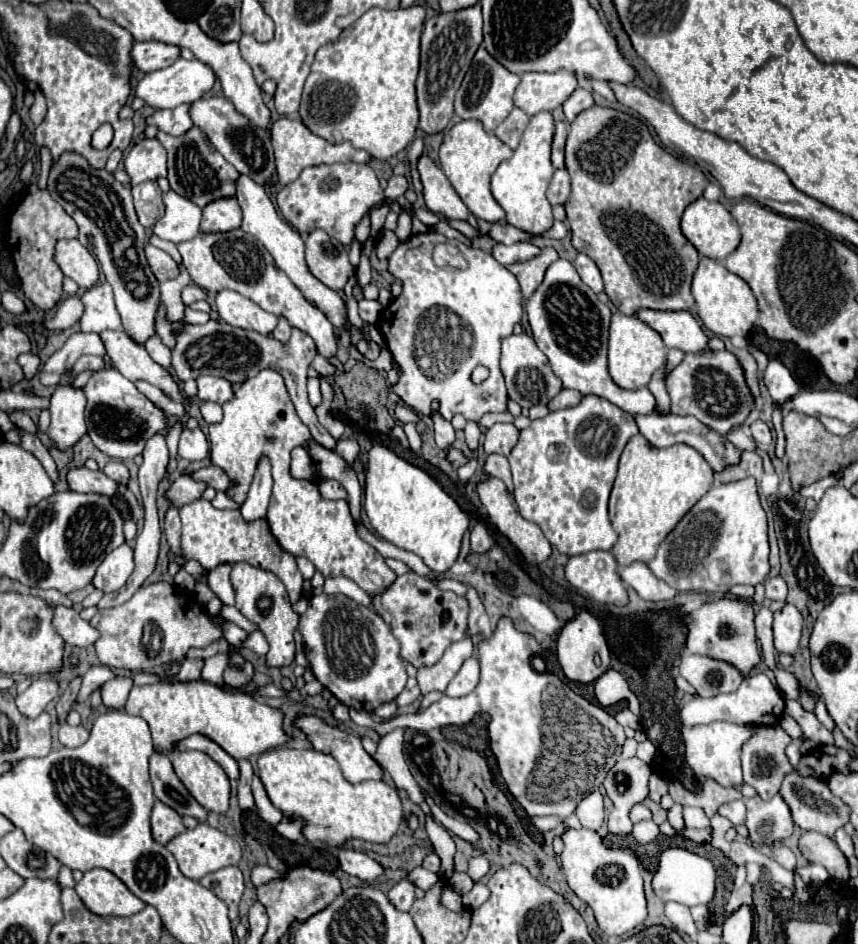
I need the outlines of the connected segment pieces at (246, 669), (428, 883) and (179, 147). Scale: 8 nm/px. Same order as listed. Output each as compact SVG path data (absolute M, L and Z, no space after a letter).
M246 661L242 669L228 667L228 669L224 671L224 683L230 685L230 687L240 687L240 685L248 683L248 681L252 679L252 675L254 675L254 669L252 669L252 665Z
M416 867L412 873L406 875L406 879L410 879L412 883L416 883L416 887L420 887L424 891L428 891L430 887L434 887L438 883L438 875L432 873L432 871L428 871L428 869L424 869L424 867Z
M192 127L188 133L180 137L172 137L162 131L156 137L160 139L160 143L164 143L168 151L168 181L172 191L194 201L198 207L204 207L212 199L236 193L238 171L208 143L208 137L198 127Z

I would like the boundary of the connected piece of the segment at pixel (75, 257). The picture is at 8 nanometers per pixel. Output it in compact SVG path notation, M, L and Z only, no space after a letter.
M60 239L54 249L54 261L62 273L74 279L82 289L88 289L98 281L96 259L78 239Z

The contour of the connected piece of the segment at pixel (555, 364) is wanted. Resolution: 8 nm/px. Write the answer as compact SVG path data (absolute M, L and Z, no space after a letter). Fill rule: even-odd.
M558 259L556 263L552 263L552 267L548 267L542 285L526 301L526 313L538 349L548 357L554 375L562 381L566 389L576 389L582 395L608 399L630 415L658 413L658 403L648 387L626 391L620 389L608 375L606 351L612 313L608 305L600 303L596 293L586 283L582 283L578 271L570 261Z

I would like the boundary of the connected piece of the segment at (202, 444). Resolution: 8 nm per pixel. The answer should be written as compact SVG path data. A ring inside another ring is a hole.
M184 429L178 445L178 455L188 461L198 461L208 457L208 439L206 435L198 429Z

